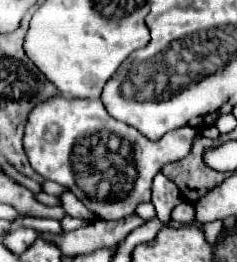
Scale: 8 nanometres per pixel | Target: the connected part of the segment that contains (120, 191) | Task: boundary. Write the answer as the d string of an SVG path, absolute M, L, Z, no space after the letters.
M54 97L30 113L24 151L44 179L64 185L90 211L102 219L122 219L132 215L140 203L150 201L154 175L164 165L184 159L196 137L196 129L180 127L158 141L150 141L136 127L112 119L100 101Z

